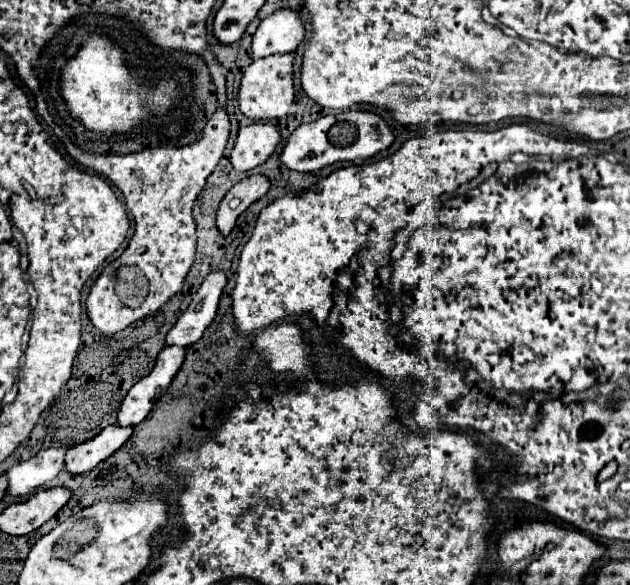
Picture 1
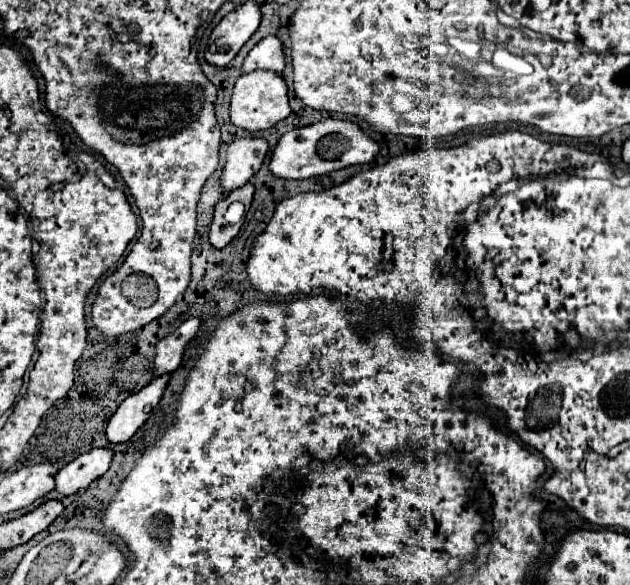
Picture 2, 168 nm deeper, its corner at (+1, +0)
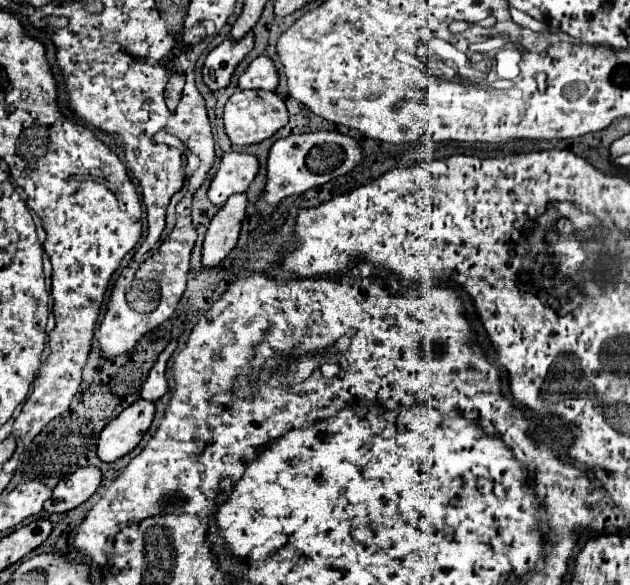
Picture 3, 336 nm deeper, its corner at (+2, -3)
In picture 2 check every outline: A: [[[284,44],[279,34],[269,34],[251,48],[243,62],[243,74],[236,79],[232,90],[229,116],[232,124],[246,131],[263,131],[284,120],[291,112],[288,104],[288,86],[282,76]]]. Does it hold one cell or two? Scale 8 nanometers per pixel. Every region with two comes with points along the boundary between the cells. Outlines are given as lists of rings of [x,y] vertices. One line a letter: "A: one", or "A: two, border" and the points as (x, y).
A: two, border (243, 73), (259, 68), (266, 68), (281, 73)

